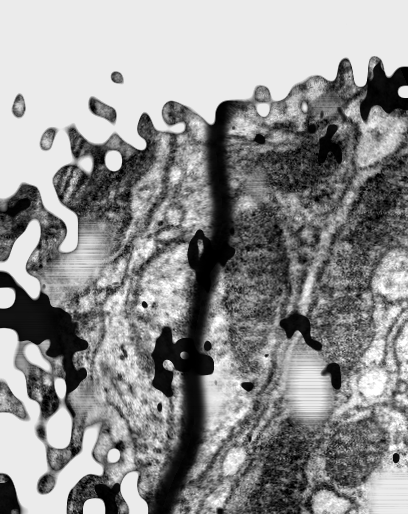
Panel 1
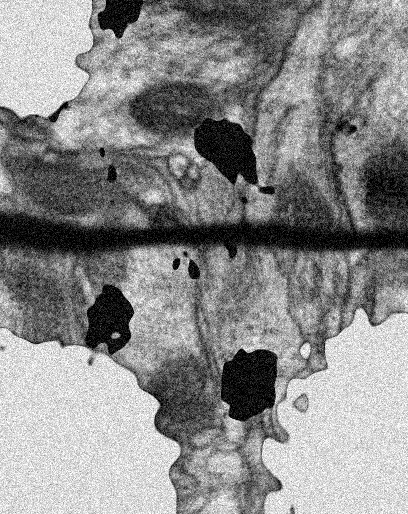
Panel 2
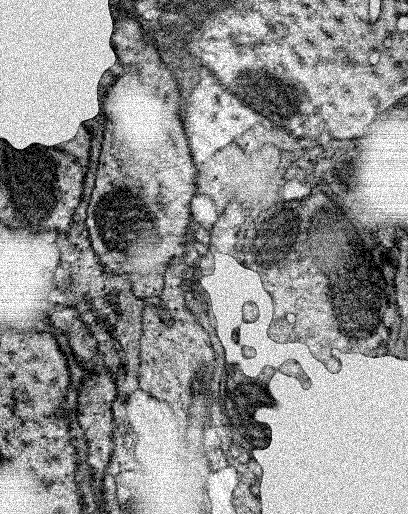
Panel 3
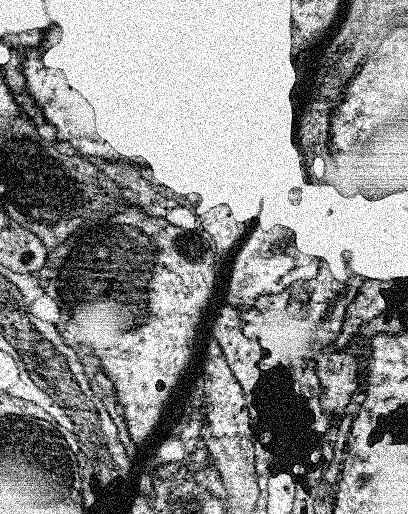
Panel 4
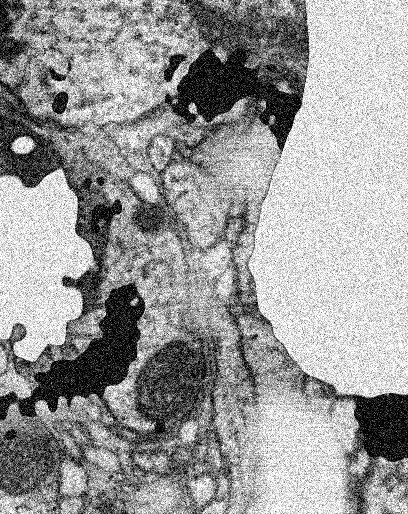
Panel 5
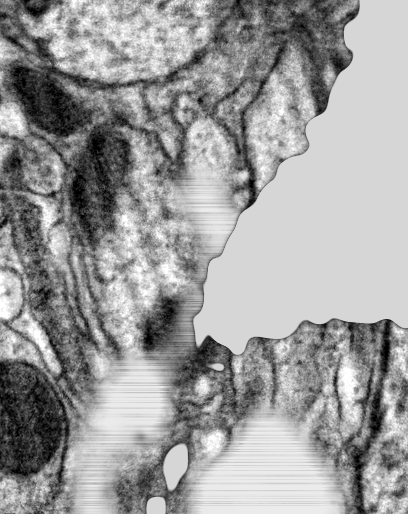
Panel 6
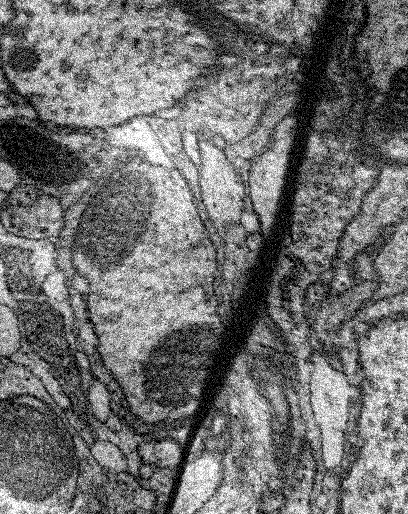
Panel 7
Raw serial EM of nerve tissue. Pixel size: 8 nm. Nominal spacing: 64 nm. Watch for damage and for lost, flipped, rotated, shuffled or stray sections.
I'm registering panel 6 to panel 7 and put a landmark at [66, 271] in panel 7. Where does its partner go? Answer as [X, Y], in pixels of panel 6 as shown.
[66, 231]

